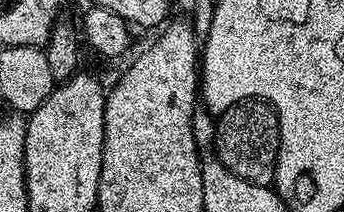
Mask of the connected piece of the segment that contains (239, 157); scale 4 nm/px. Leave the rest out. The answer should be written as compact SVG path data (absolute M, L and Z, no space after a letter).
M246 100L220 113L218 120L221 121L217 124L215 155L221 159L223 166L227 166L231 174L247 182L272 185L273 175L277 169L279 143L277 113L273 111L273 108L263 100Z

